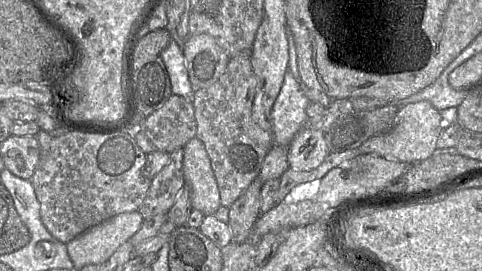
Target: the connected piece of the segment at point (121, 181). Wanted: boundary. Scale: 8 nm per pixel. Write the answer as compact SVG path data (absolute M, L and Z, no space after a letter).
M74 131L53 137L48 151L41 151L30 180L47 231L67 244L113 216L137 211L151 185L142 174L145 162L146 154L137 145L134 131L105 135Z

